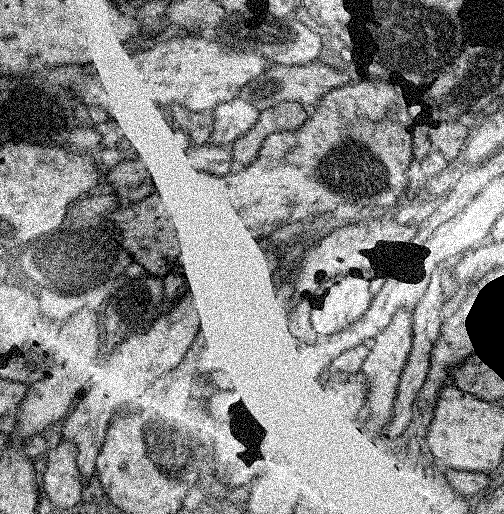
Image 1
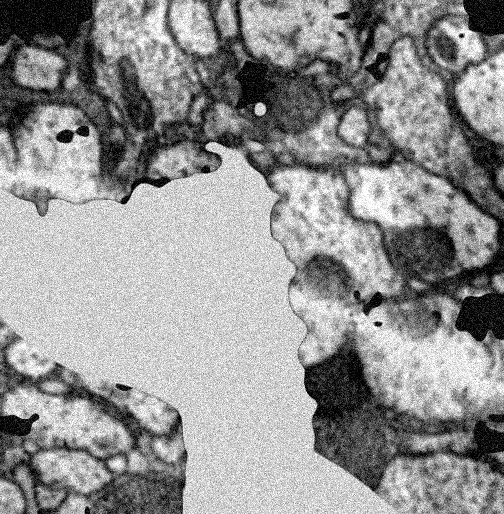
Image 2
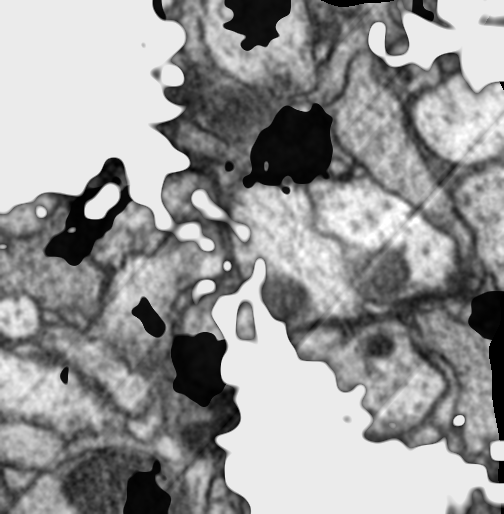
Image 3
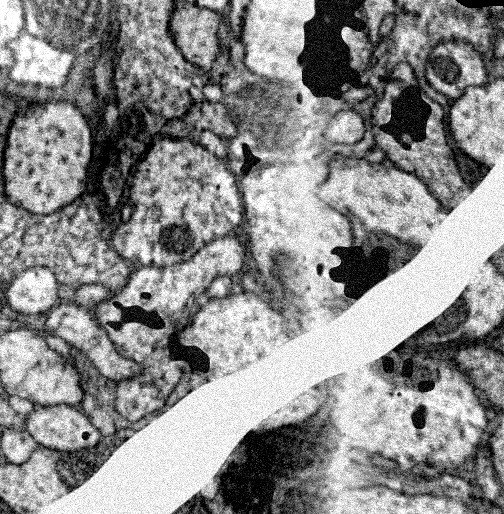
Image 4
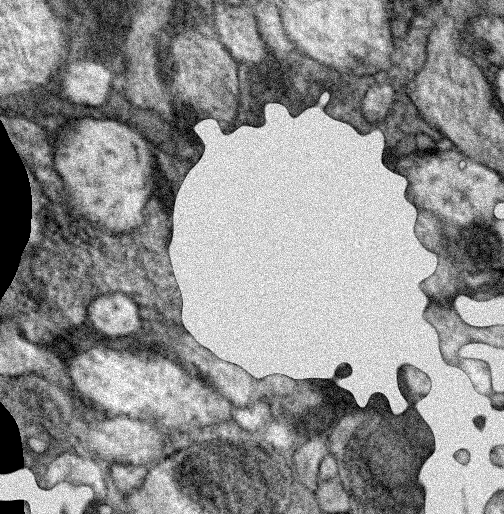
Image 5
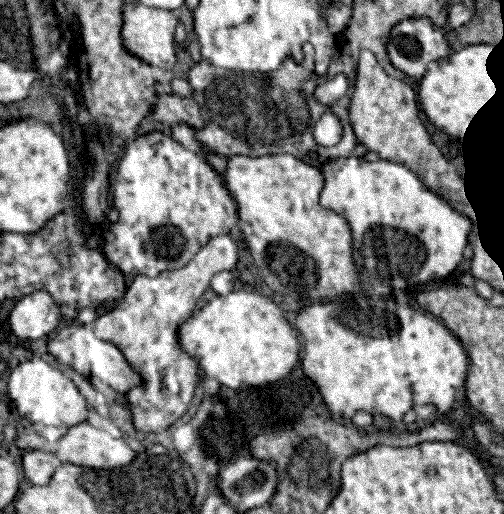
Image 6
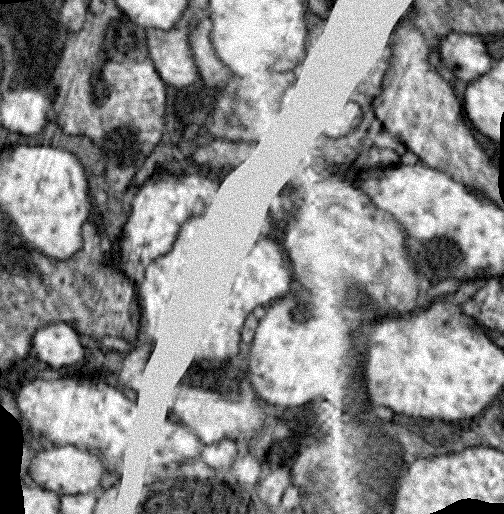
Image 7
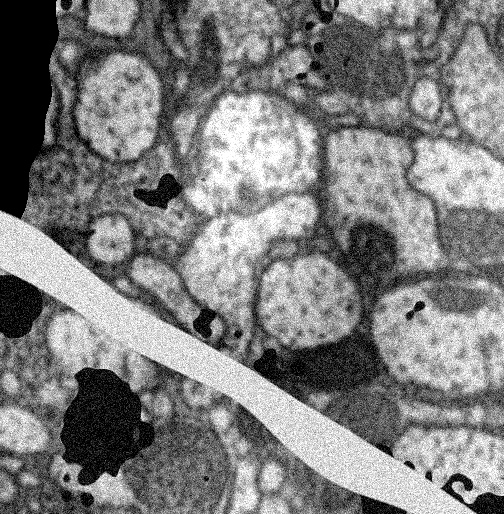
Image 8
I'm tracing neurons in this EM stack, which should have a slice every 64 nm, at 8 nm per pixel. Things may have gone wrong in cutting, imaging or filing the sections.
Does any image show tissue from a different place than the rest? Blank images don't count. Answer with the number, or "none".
1

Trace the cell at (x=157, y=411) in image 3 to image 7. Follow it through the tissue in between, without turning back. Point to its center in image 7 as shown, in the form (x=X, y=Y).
(x=223, y=457)

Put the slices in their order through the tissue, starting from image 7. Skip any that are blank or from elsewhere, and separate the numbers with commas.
7, 5, 3, 2, 8, 4, 6

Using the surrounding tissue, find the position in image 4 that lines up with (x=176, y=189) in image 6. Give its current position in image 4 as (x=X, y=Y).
(x=190, y=187)

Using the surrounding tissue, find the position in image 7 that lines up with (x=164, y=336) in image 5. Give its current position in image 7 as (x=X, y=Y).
(x=104, y=363)

